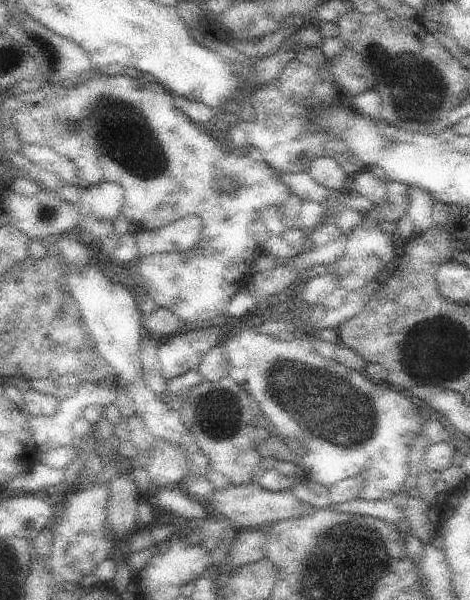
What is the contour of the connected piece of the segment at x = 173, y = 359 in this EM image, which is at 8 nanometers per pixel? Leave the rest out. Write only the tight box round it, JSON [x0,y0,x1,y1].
[158,328,227,379]

